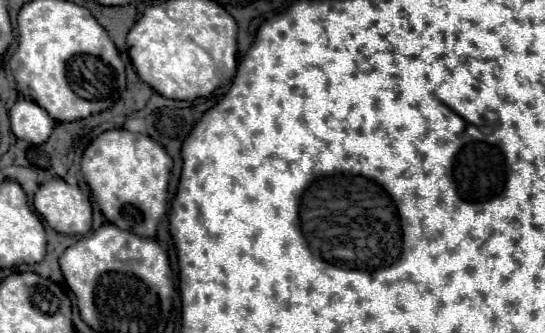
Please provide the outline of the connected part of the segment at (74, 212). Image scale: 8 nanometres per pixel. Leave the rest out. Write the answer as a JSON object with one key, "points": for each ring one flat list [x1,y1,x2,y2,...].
{"points":[[56,177,34,195,34,209,46,219,46,223,66,235,86,235,92,229,92,205,80,187,68,185]]}

